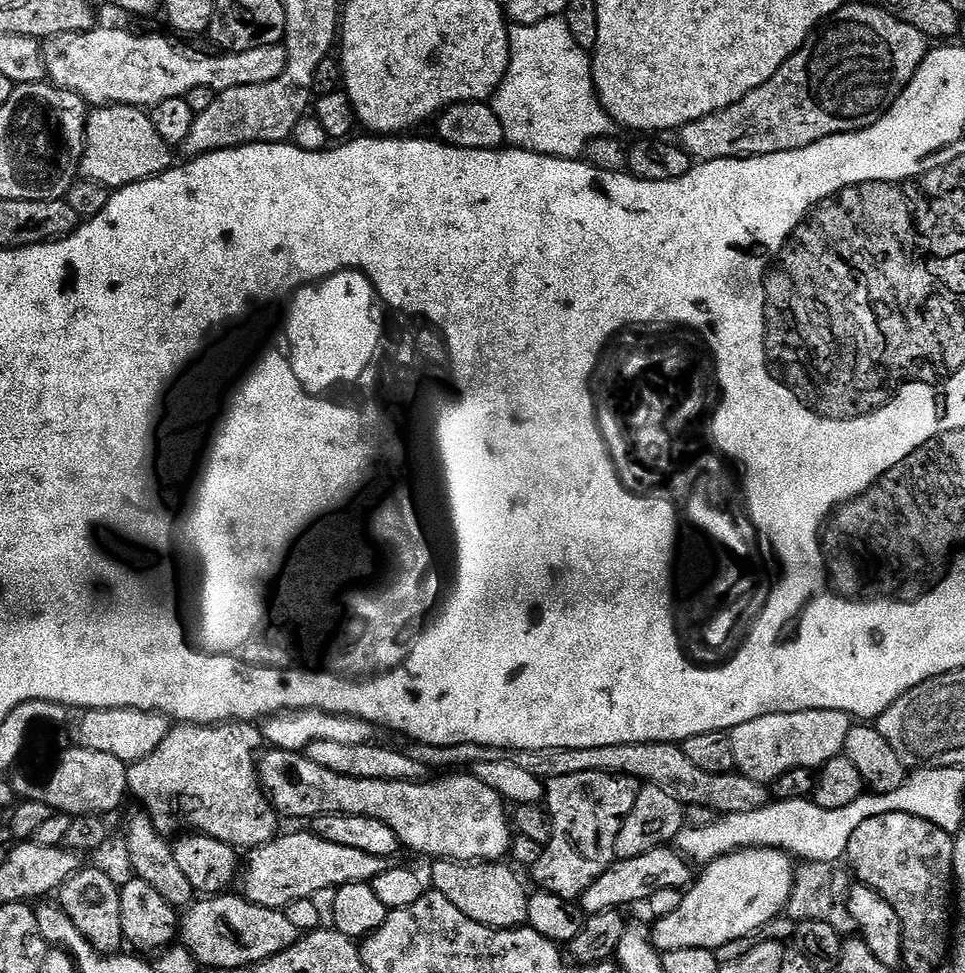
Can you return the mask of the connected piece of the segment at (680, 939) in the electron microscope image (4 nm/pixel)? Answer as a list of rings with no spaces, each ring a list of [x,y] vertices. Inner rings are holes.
[[[744,848],[713,860],[703,869],[701,878],[699,875],[695,883],[683,893],[680,903],[655,921],[656,930],[654,928],[650,934],[653,943],[663,954],[687,948],[715,950],[735,940],[749,939],[753,935],[751,932],[759,933],[783,913],[780,912],[783,908],[785,911],[789,907],[798,884],[797,873],[792,873],[792,863],[793,857],[779,848]]]

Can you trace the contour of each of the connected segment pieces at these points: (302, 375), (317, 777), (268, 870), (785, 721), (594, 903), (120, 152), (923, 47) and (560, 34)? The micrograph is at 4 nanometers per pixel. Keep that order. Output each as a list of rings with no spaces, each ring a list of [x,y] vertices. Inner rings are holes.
[[[336,272],[335,275],[328,277],[325,280],[321,280],[317,285],[309,285],[306,288],[302,288],[302,294],[299,299],[296,299],[294,308],[292,309],[291,323],[287,326],[287,334],[292,336],[293,347],[289,353],[289,360],[291,368],[296,378],[311,389],[317,389],[327,387],[328,384],[335,382],[335,380],[348,380],[356,376],[356,373],[359,373],[364,369],[364,365],[371,361],[375,361],[378,352],[376,350],[380,346],[380,340],[382,344],[382,339],[384,335],[384,325],[386,321],[383,318],[383,310],[381,306],[380,294],[374,293],[372,287],[367,280],[363,279],[360,275],[353,274],[344,274],[343,272]]]
[[[268,750],[259,763],[262,783],[267,791],[272,807],[281,817],[293,816],[296,820],[342,814],[343,816],[369,816],[378,822],[386,822],[394,830],[405,849],[413,848],[424,856],[442,860],[463,860],[465,862],[500,862],[512,851],[514,824],[504,797],[486,786],[478,777],[465,774],[444,774],[441,780],[371,780],[343,776],[326,766],[312,762],[304,752],[282,752]]]
[[[312,830],[292,832],[289,836],[284,835],[277,835],[276,839],[271,840],[270,843],[251,849],[252,857],[246,860],[246,871],[242,876],[242,884],[244,880],[242,895],[252,904],[286,910],[294,902],[313,899],[313,896],[322,890],[341,888],[344,884],[367,884],[394,867],[389,857],[366,854],[366,850],[353,850],[350,846],[338,846],[338,842],[326,842]]]
[[[838,710],[775,712],[774,714],[766,714],[762,718],[754,718],[750,722],[742,722],[730,732],[736,747],[736,766],[739,775],[768,786],[785,776],[787,772],[793,772],[799,768],[819,770],[847,749],[848,736],[852,733],[853,727],[853,717],[849,716],[847,712],[839,712]]]
[[[675,847],[655,848],[638,858],[620,858],[583,892],[578,901],[589,917],[603,912],[627,909],[627,904],[651,902],[654,894],[662,890],[684,890],[693,883],[693,865],[688,857],[681,856]]]
[[[109,104],[97,107],[89,115],[82,172],[87,179],[109,190],[126,190],[132,184],[160,176],[173,167],[172,152],[145,109],[130,104]]]
[[[845,3],[762,86],[750,90],[750,94],[734,102],[734,106],[679,129],[679,143],[700,162],[738,160],[746,156],[802,150],[806,146],[814,146],[814,142],[822,142],[822,138],[869,128],[890,111],[894,102],[898,102],[929,51],[928,37],[914,30],[914,26],[894,18],[883,7]]]
[[[555,16],[537,24],[513,27],[512,62],[490,103],[504,126],[509,145],[574,160],[583,157],[591,140],[609,135],[614,121],[592,80],[589,53],[574,38],[567,19]]]

